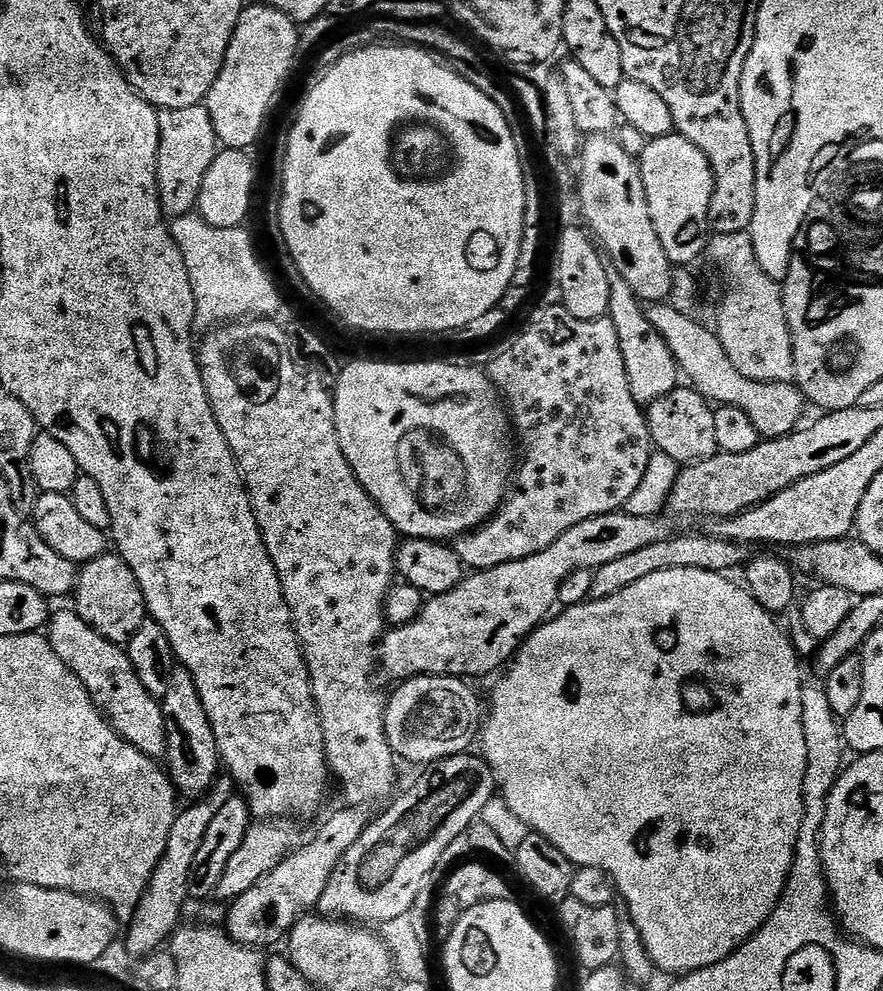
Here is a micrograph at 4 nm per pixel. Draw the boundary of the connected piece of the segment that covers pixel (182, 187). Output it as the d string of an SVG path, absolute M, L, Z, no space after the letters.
M204 104L186 106L182 110L159 109L160 113L160 149L158 150L158 190L160 205L165 217L175 218L187 216L196 208L198 194L202 190L202 178L206 178L206 170L214 162L218 151L218 141L214 122L210 122L210 114Z

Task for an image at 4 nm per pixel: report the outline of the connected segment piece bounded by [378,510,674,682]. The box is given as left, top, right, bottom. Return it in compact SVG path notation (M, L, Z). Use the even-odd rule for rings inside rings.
M626 510L619 512L611 512L610 514L602 514L598 518L590 518L586 522L578 522L578 526L574 526L571 530L566 530L566 534L562 534L562 538L558 538L558 542L554 542L550 546L546 546L546 550L542 550L538 554L534 554L530 558L522 558L518 562L506 562L502 566L494 566L487 570L476 570L471 574L465 575L465 578L459 586L454 590L450 590L441 596L431 597L425 603L424 608L415 620L411 620L408 624L401 624L393 627L391 630L385 631L378 645L378 668L381 673L384 672L390 679L395 682L403 682L413 680L415 676L455 676L457 678L472 678L468 676L488 676L491 672L499 673L516 655L520 645L523 644L525 636L532 633L533 630L540 627L545 620L553 615L554 609L558 604L558 590L562 586L562 582L570 574L574 574L574 570L582 570L583 568L597 569L606 566L606 562L614 562L614 558L623 558L626 554L635 554L636 551L651 546L653 542L662 542L666 538L674 535L674 528L667 520L667 515L659 516L635 516Z

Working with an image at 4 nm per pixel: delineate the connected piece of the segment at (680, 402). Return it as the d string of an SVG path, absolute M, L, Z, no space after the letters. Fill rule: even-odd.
M678 386L670 394L647 405L648 429L655 451L670 454L682 466L696 464L716 455L718 438L714 434L716 408L692 386Z

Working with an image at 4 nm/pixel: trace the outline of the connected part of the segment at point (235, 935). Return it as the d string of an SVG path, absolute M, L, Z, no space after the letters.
M367 805L344 806L317 830L308 843L290 852L270 874L254 882L254 886L229 905L224 926L231 939L236 944L257 950L265 950L279 941L281 943L297 921L319 905L335 866L371 824L373 816Z

